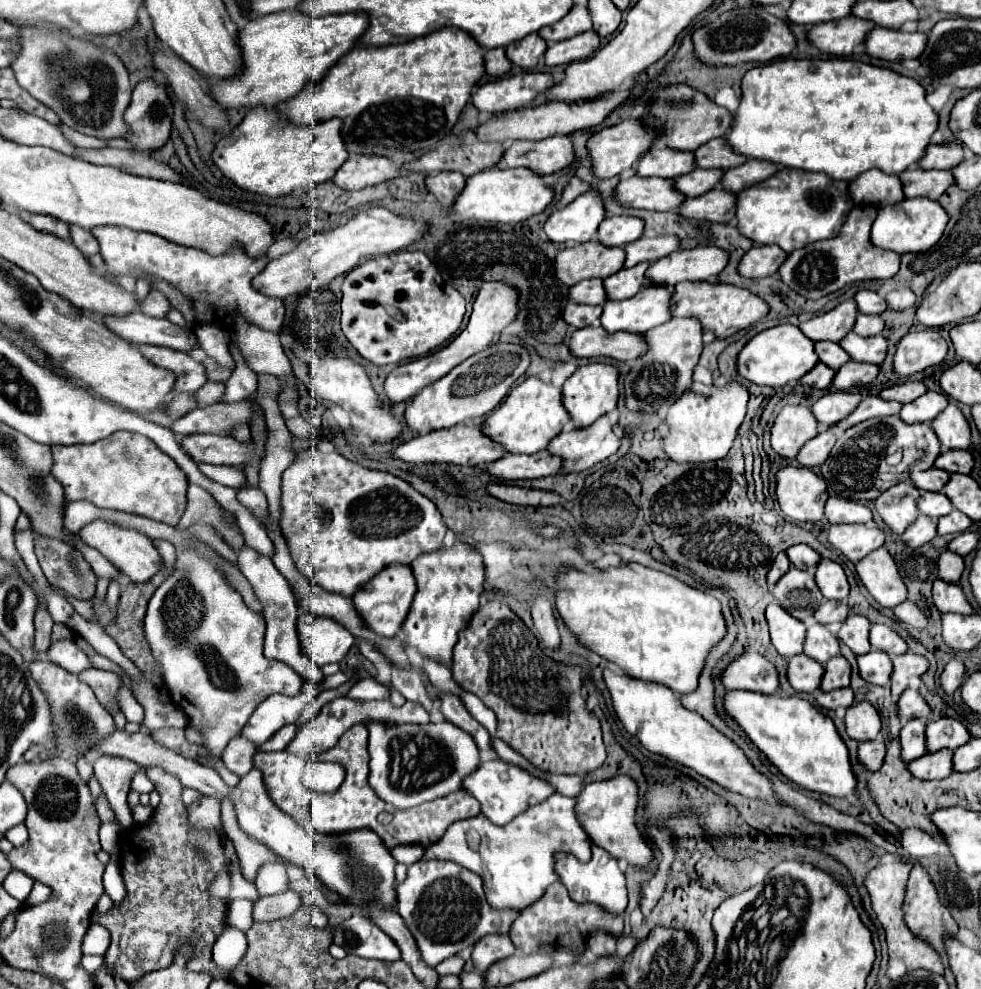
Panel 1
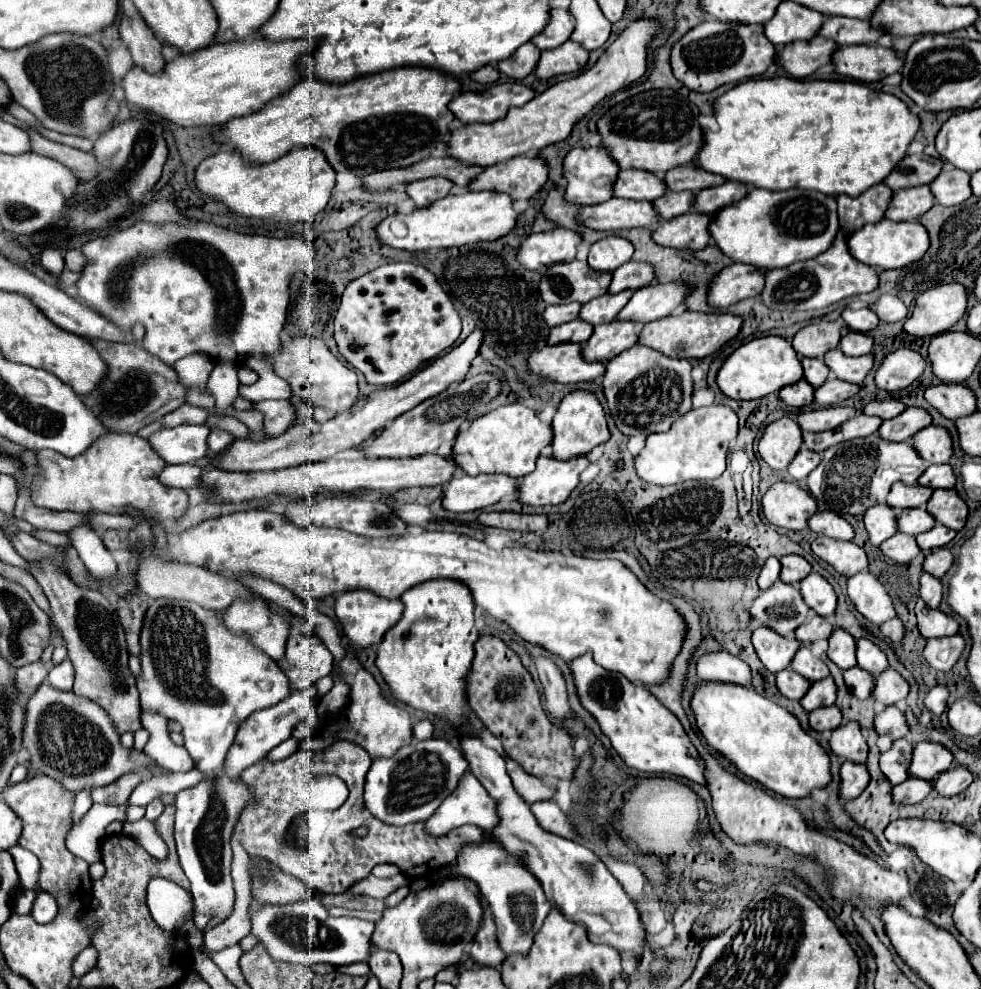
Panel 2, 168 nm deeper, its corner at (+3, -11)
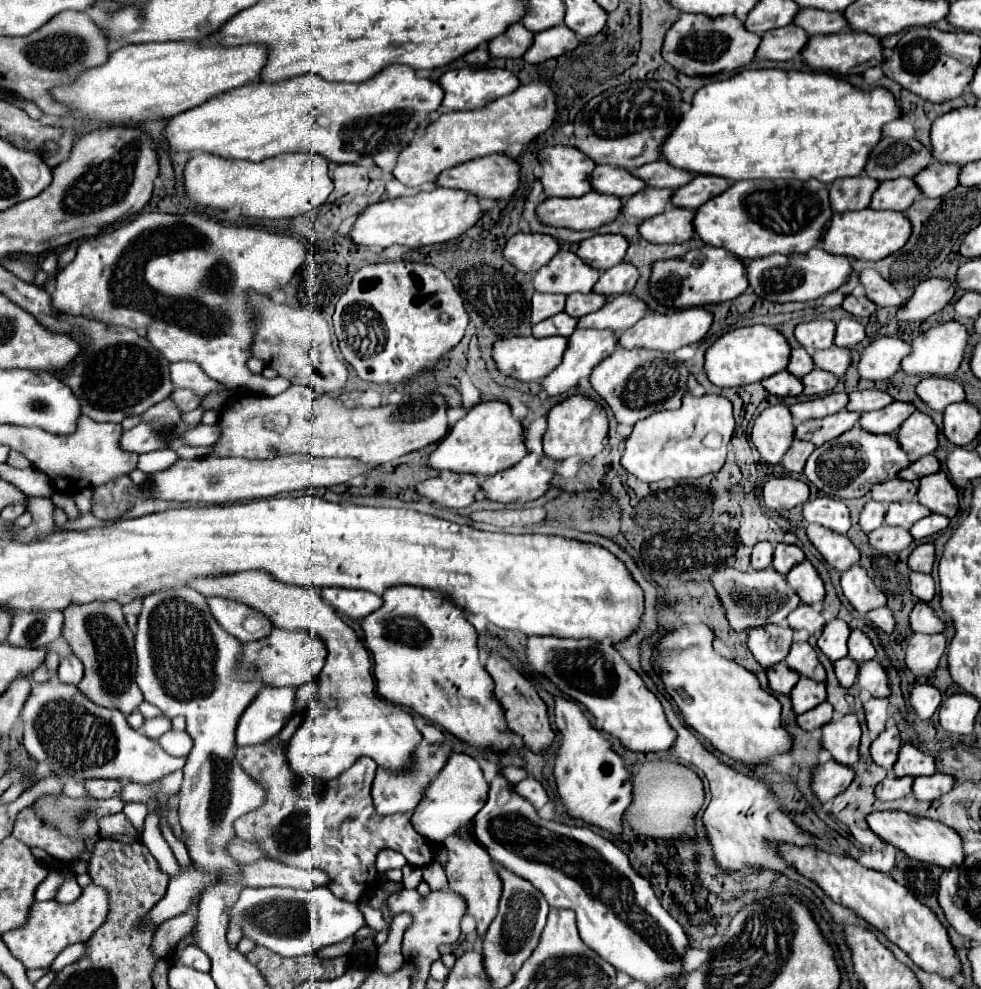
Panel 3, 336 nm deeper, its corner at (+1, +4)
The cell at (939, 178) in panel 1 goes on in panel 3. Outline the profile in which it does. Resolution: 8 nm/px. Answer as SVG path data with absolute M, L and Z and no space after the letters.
M909 177L883 181L883 183L879 183L879 189L873 193L869 207L873 207L873 209L893 209L893 211L905 213L919 195L921 195L921 189Z

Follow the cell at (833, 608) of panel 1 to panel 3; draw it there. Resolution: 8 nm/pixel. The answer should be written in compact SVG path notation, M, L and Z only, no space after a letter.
M799 605L789 617L787 617L791 629L799 631L799 629L805 629L809 631L809 635L815 635L817 631L823 629L825 625L825 617L821 611L813 609L811 605Z

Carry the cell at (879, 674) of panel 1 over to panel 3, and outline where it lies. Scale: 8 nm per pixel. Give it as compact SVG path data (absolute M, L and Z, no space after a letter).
M843 657L843 659L835 661L833 667L835 667L835 675L837 675L841 687L853 687L853 683L857 679L857 673L859 673L859 665L853 659Z

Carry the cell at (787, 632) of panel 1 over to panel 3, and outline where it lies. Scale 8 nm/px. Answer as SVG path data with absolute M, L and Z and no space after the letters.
M763 625L749 631L749 649L753 657L767 669L783 661L791 649L793 629L789 625Z

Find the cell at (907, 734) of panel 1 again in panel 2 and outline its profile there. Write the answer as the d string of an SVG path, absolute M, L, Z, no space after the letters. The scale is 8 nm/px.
M905 738L895 740L895 744L891 744L889 750L881 752L879 768L893 786L909 778L907 776L907 766L911 762L911 752L913 752L913 746Z

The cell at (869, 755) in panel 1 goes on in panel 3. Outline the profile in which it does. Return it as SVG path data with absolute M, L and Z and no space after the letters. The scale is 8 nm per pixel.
M831 759L823 765L817 765L813 773L813 791L821 803L827 803L839 793L843 793L853 781L853 777L855 777L855 771L851 767Z

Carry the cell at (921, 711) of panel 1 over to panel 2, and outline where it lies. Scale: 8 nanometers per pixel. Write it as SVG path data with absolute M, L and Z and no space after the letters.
M887 706L883 712L879 712L873 720L873 726L879 736L889 736L891 740L899 740L909 732L903 712L899 712L895 706Z

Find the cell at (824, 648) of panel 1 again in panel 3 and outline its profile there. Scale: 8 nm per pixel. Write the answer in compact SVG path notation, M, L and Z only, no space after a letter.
M807 641L793 643L789 655L785 657L785 663L803 677L811 677L815 681L825 681L825 669L817 657L817 651Z

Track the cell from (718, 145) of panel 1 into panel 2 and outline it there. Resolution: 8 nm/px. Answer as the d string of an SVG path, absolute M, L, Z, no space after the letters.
M689 164L689 166L677 166L677 168L669 170L669 172L665 172L663 182L673 192L683 192L683 190L699 192L703 188L719 186L725 180L723 180L723 176L715 176L711 172L703 172L703 170L695 168L693 164Z

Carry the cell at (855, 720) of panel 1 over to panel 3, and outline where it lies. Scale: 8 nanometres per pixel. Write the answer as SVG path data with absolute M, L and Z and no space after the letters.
M849 713L841 719L829 721L823 727L821 741L835 761L851 767L859 759L859 741L861 741L859 719L853 713Z

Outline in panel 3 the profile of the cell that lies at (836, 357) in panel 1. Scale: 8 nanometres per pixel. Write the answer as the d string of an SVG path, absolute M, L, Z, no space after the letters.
M797 347L797 349L791 351L791 361L789 361L789 367L787 369L793 375L797 375L797 377L805 377L809 371L815 369L813 357L803 347Z

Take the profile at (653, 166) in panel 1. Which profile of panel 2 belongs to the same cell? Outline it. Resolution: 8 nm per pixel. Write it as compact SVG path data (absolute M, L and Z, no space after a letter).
M623 170L617 174L617 180L613 182L613 196L637 202L641 200L653 202L665 192L667 188L663 188L663 180L643 170Z

